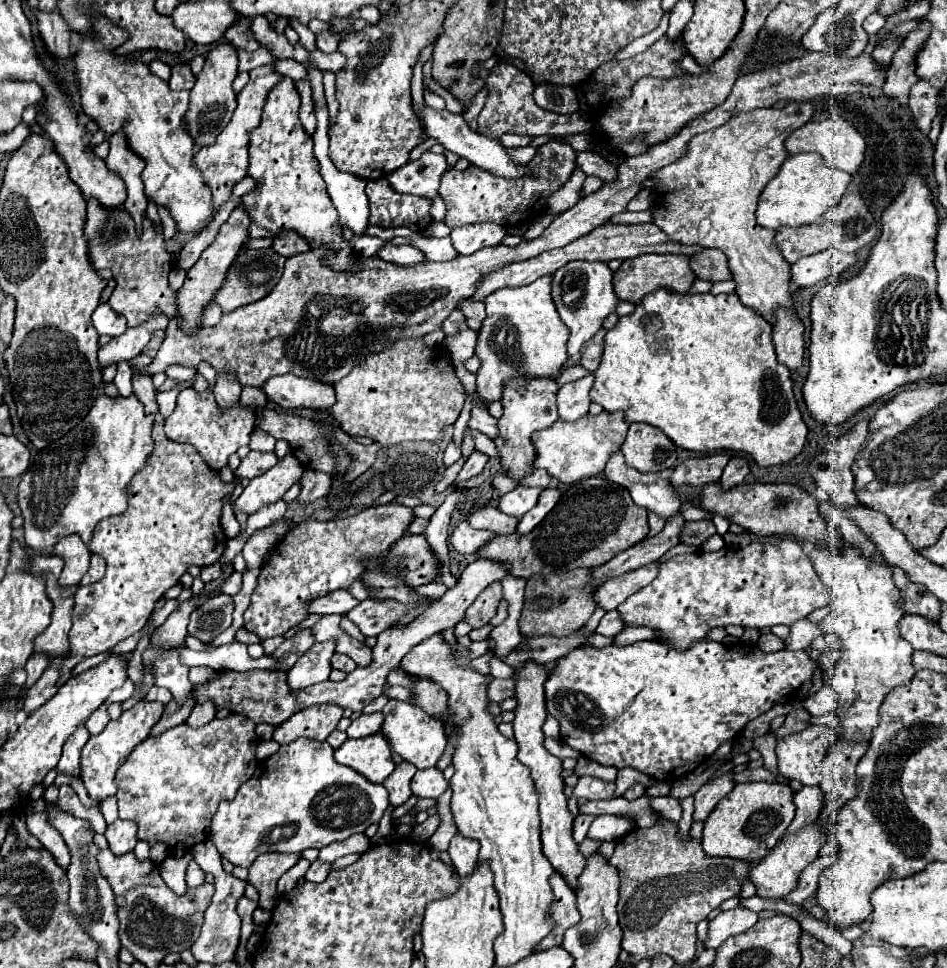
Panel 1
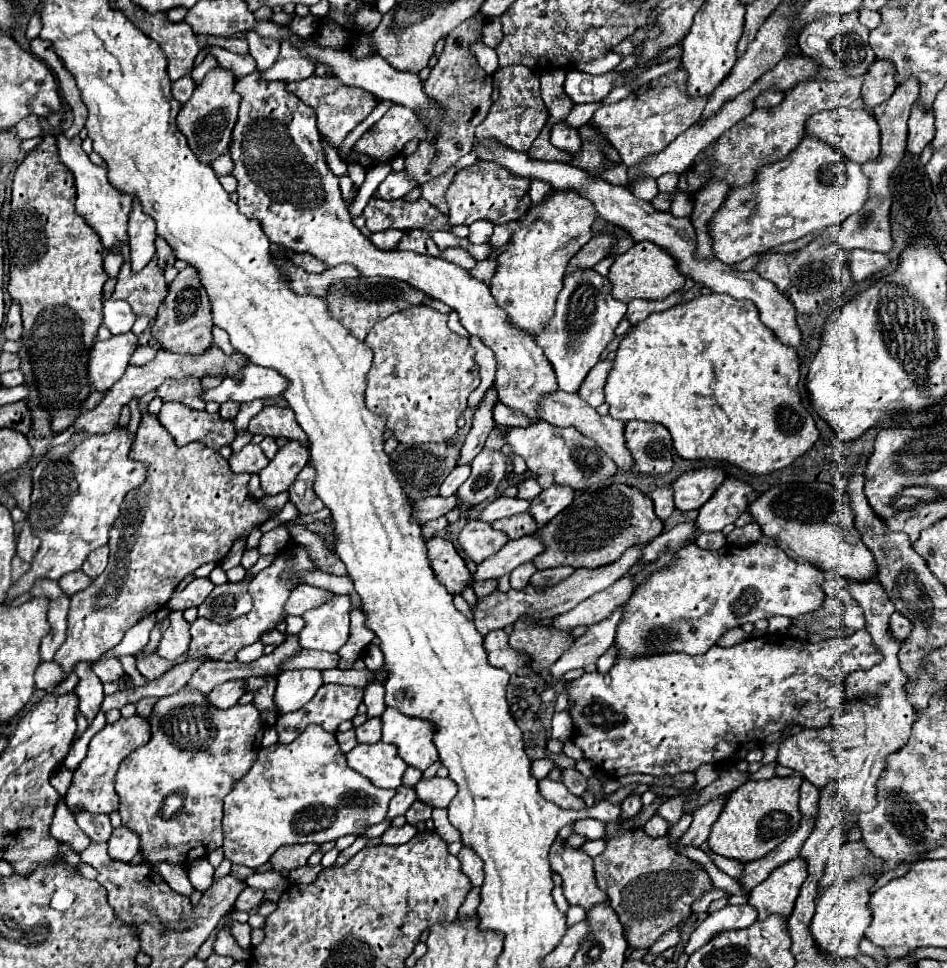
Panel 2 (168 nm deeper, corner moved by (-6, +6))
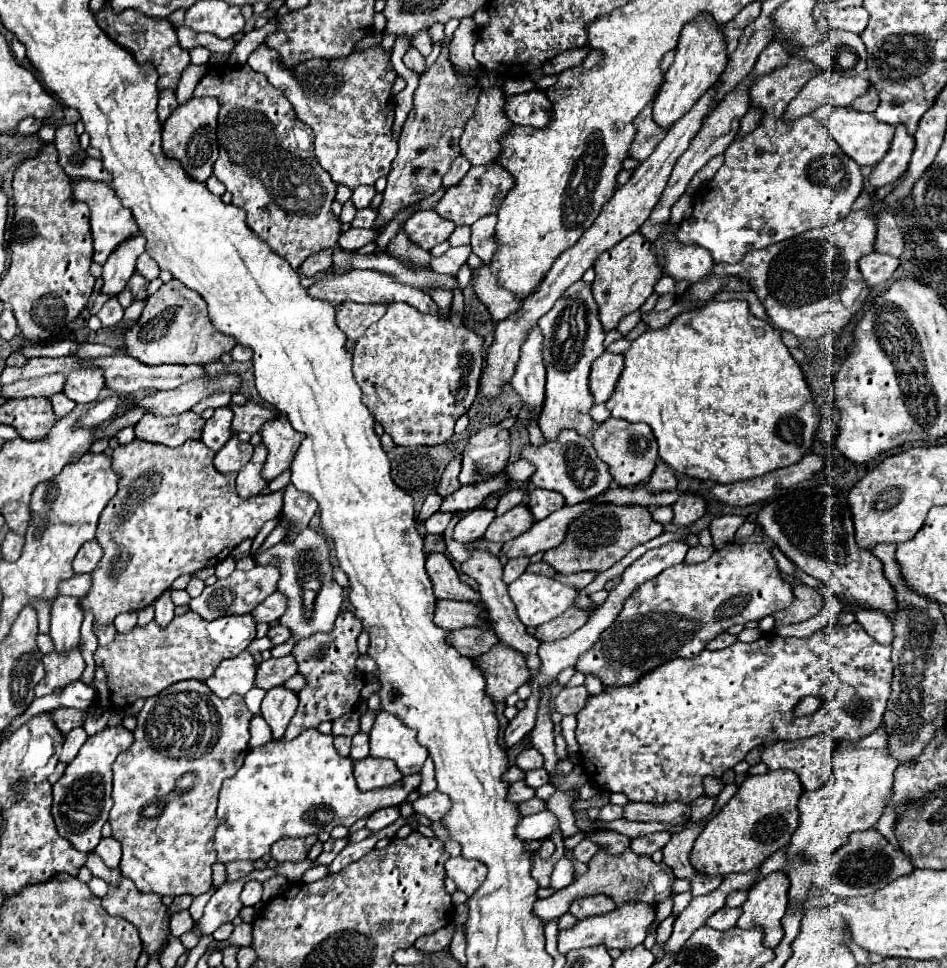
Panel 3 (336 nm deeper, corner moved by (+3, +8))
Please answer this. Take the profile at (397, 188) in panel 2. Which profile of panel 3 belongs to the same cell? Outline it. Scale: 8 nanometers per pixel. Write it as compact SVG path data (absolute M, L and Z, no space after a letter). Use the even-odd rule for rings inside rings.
M363 185L363 187L357 187L357 189L353 191L351 201L353 201L355 209L365 209L365 207L369 207L369 203L371 203L373 197L375 197L375 187Z

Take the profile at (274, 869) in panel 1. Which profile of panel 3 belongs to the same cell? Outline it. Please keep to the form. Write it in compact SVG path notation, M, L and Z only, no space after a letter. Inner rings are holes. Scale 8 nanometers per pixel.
M309 835L305 839L281 839L281 843L273 843L271 857L279 863L303 861L303 859L307 859L307 853L315 841L317 841L317 837L313 837L313 835Z

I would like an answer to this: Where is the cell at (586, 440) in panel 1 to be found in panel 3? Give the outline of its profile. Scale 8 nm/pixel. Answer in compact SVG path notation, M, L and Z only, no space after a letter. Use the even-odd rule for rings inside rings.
M563 431L559 435L559 441L555 441L555 443L547 441L543 447L525 445L523 459L533 463L537 469L531 483L535 483L535 487L561 493L565 497L567 505L577 505L577 503L583 503L583 501L589 501L589 499L601 495L605 489L609 489L609 485L613 481L609 475L609 467L605 463L601 463L601 459L597 457L597 453L591 445L591 439L581 437L575 431Z

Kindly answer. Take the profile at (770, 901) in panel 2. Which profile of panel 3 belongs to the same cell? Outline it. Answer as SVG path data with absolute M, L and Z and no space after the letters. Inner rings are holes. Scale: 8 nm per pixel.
M771 873L763 881L751 887L747 901L743 903L743 915L737 927L751 929L761 927L765 937L765 947L777 947L783 939L781 917L787 911L789 879L783 873Z

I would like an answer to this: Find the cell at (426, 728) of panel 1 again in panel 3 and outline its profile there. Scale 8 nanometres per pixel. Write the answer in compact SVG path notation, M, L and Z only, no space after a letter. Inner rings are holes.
M387 711L377 715L369 733L369 745L371 757L393 759L403 775L419 773L427 759L427 749L417 743L417 733L409 731L401 719Z

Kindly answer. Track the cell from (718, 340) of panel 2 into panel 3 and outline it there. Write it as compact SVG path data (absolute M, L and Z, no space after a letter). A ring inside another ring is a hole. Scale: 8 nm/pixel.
M735 299L733 301L715 301L699 311L683 313L683 315L675 317L671 321L671 325L667 325L659 331L645 331L639 339L633 341L631 349L623 355L625 355L625 369L617 381L615 393L611 395L611 399L605 405L613 417L619 417L625 421L647 423L657 437L659 457L667 465L671 465L677 473L685 473L689 477L695 477L701 481L715 481L715 483L737 483L737 481L745 481L745 479L755 479L769 471L789 467L789 465L801 461L801 457L807 453L807 449L813 443L813 435L815 435L817 427L821 425L823 413L819 407L815 407L811 387L809 387L799 363L793 361L789 349L781 341L779 331L775 331L767 321L757 319L749 313L747 301L735 301Z

